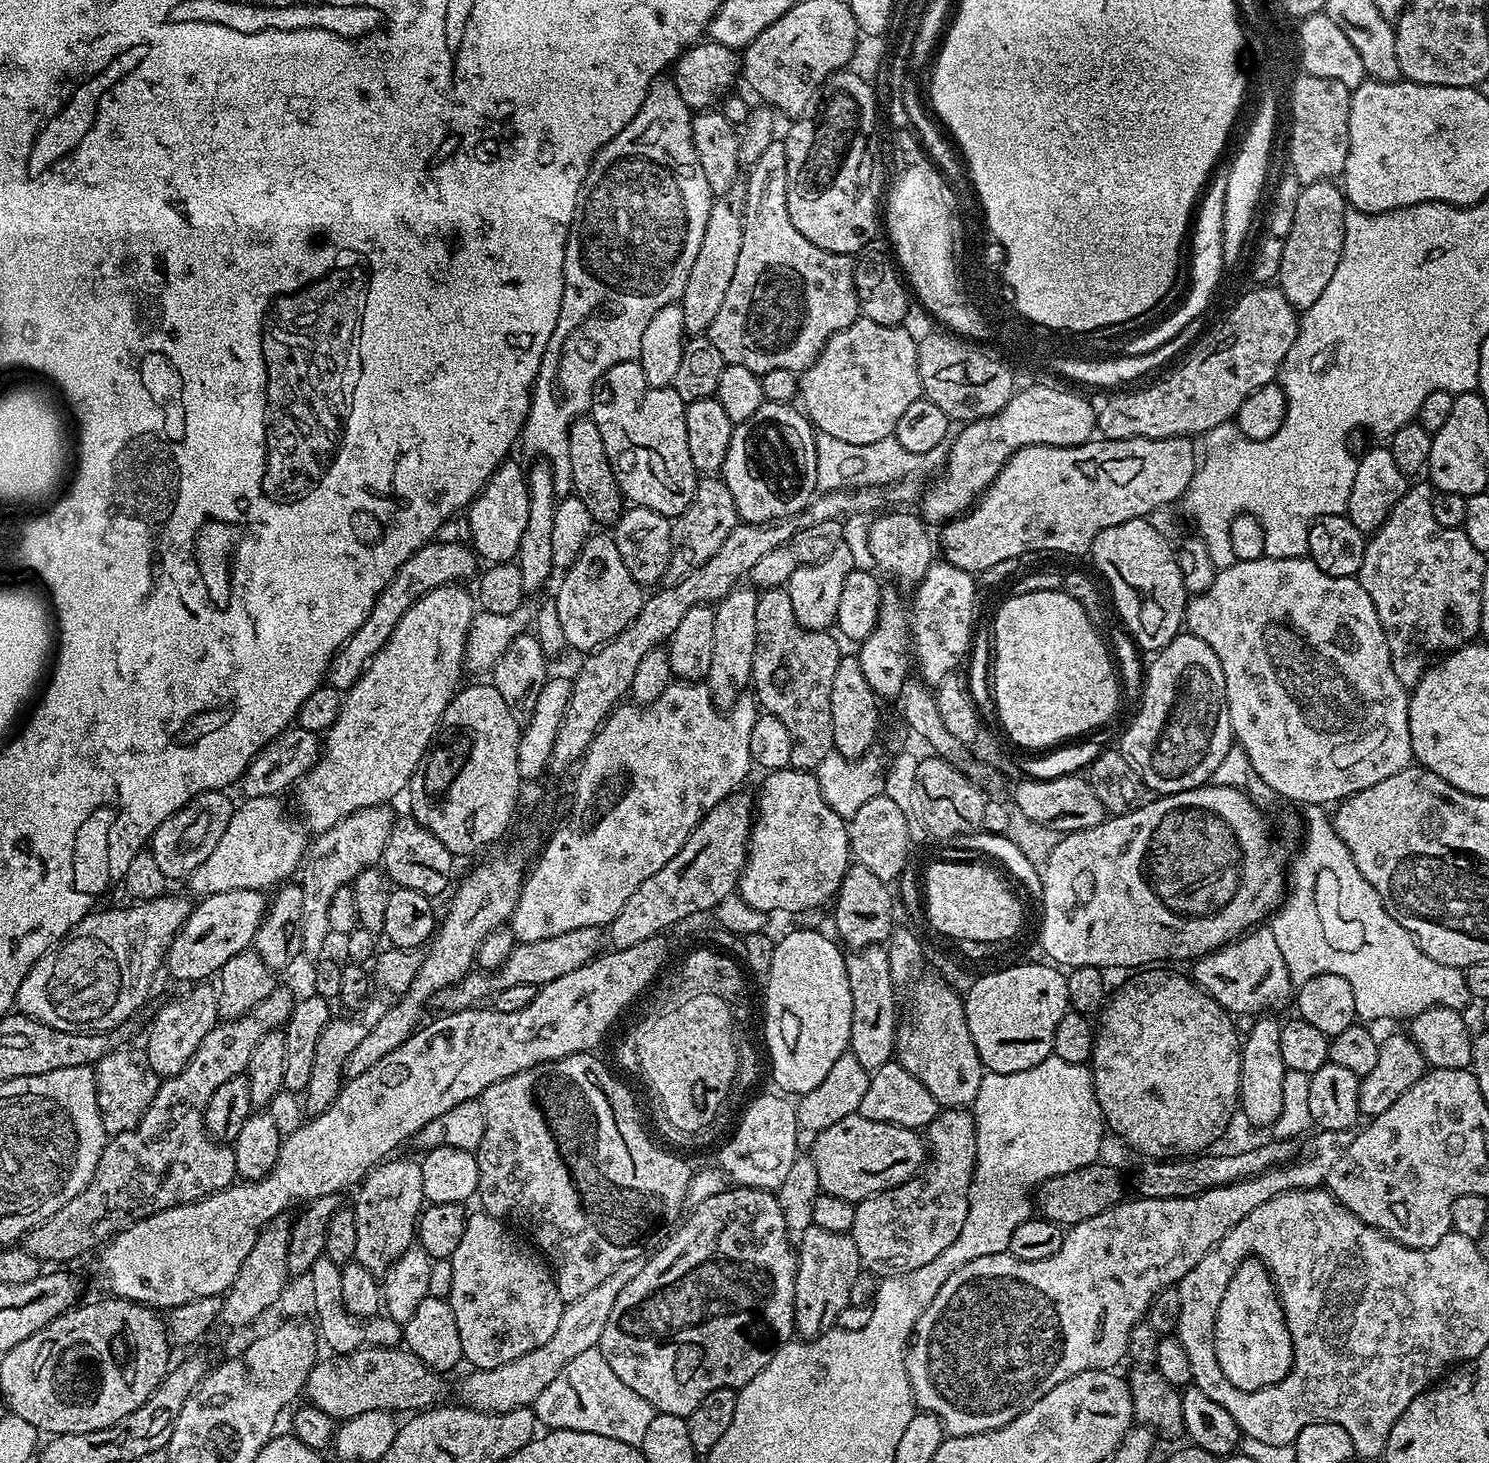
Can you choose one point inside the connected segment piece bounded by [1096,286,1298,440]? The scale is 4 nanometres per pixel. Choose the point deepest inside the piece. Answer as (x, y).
(1246, 351)

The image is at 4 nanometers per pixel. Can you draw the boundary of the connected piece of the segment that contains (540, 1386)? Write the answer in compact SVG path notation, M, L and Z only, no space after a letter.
M643 1259L624 1262L622 1266L618 1266L618 1270L614 1270L614 1274L606 1277L600 1285L594 1286L594 1290L582 1294L582 1298L567 1301L562 1322L558 1322L558 1330L554 1330L554 1338L550 1338L550 1342L530 1350L530 1354L522 1354L522 1358L514 1362L506 1362L497 1368L469 1371L469 1376L460 1384L459 1403L479 1412L509 1412L515 1408L535 1405L538 1394L542 1394L542 1390L546 1390L546 1386L550 1386L550 1382L554 1382L554 1378L564 1372L566 1365L574 1362L578 1354L599 1345L602 1330L606 1327L606 1318L610 1318L610 1309L622 1286L626 1286L626 1282L630 1282L630 1278L634 1278L643 1265Z

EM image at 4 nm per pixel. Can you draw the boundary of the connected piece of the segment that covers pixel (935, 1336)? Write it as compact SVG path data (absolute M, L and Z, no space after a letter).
M1317 1131L1315 1135L1316 1141L1313 1142L1312 1149L1305 1156L1303 1153L1291 1164L1281 1164L1278 1168L1266 1170L1253 1180L1227 1184L1225 1188L1211 1188L1197 1196L1175 1196L1174 1198L1146 1196L1135 1198L1136 1200L1128 1198L1119 1204L1114 1204L1102 1214L1098 1214L1094 1218L1086 1218L1086 1222L1071 1225L1064 1233L1062 1250L1058 1250L1058 1254L1050 1254L1050 1258L1042 1258L1042 1262L1022 1262L1008 1252L999 1252L998 1254L986 1254L986 1258L974 1258L974 1262L966 1262L966 1266L954 1270L954 1274L950 1274L950 1278L946 1278L942 1290L938 1290L938 1294L934 1294L934 1302L930 1302L930 1306L926 1306L926 1310L918 1318L916 1328L912 1332L908 1356L904 1360L917 1409L937 1416L944 1424L944 1430L948 1436L969 1436L979 1432L992 1432L995 1428L1001 1428L1014 1422L1014 1418L1018 1418L1018 1414L1030 1410L1030 1406L1034 1406L1034 1402L1038 1402L1038 1398L1050 1394L1050 1390L1054 1390L1054 1386L1058 1386L1058 1382L1066 1382L1066 1378L1074 1378L1074 1374L1115 1369L1117 1367L1115 1364L1120 1359L1122 1361L1125 1359L1130 1330L1134 1330L1134 1326L1147 1317L1152 1299L1164 1288L1179 1285L1181 1278L1190 1270L1194 1270L1194 1266L1198 1266L1198 1262L1202 1262L1205 1254L1214 1246L1218 1246L1218 1242L1222 1242L1226 1238L1226 1234L1230 1234L1230 1230L1234 1230L1234 1226L1238 1226L1238 1222L1242 1222L1242 1218L1246 1218L1246 1214L1250 1214L1250 1210L1258 1210L1258 1206L1262 1206L1262 1202L1270 1202L1270 1198L1283 1192L1318 1188L1327 1181L1334 1162L1338 1162L1338 1158L1342 1158L1346 1146L1350 1146L1353 1133Z

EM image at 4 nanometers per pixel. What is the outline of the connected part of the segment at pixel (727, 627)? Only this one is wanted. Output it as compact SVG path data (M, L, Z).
M737 586L726 599L715 605L714 650L710 650L710 670L706 683L708 693L712 696L712 703L721 710L734 707L742 693L749 687L752 678L756 645L754 610L757 593L751 587L748 587L749 589L744 587Z

